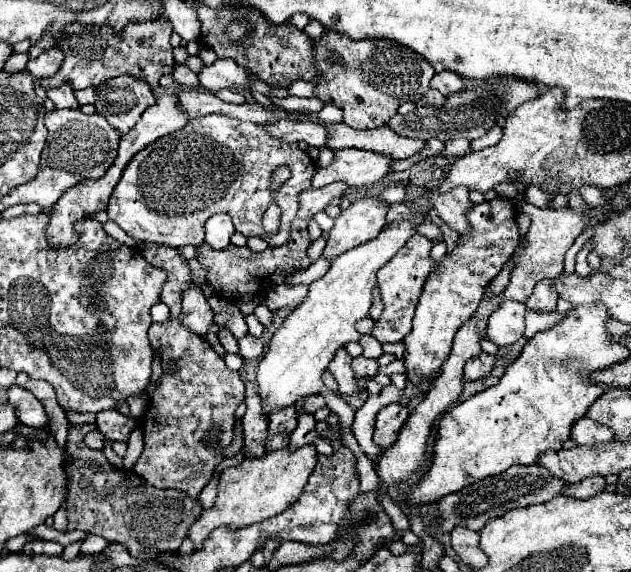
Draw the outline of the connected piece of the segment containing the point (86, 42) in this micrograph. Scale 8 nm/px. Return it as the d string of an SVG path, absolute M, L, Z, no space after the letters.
M167 19L145 21L125 25L125 33L113 33L109 27L93 27L93 25L65 25L65 35L57 41L57 49L65 53L61 69L53 77L39 79L43 89L53 89L57 85L73 85L73 91L85 87L97 87L101 81L119 77L119 75L135 75L137 79L145 79L153 91L159 89L159 79L165 73L171 73L175 67L173 47L169 43L171 25Z

